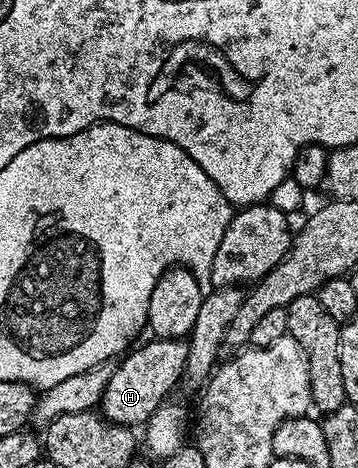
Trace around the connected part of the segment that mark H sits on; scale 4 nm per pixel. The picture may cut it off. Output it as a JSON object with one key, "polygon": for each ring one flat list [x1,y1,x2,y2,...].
{"polygon":[[151,337,148,340,148,343,141,344,136,351,128,350,118,360,119,367,117,363,103,390,101,400,103,418,119,423,122,427,134,428,135,423,146,424,151,414,161,404,161,400,168,396,167,390,185,375,188,344,183,339]]}

